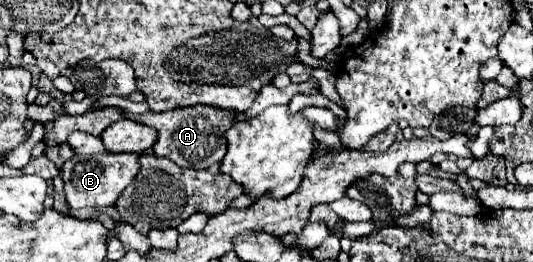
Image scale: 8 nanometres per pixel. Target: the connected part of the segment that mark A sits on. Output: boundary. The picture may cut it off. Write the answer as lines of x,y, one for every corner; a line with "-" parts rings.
194,105
184,109
170,109
162,113
130,113
120,109
128,119
134,119
142,125
148,125
158,131
158,139
154,143
154,153
160,157
168,157
180,167
192,169
208,169
214,163
220,163
226,155
226,137
224,131
236,123
236,113
226,109
216,109
212,105

